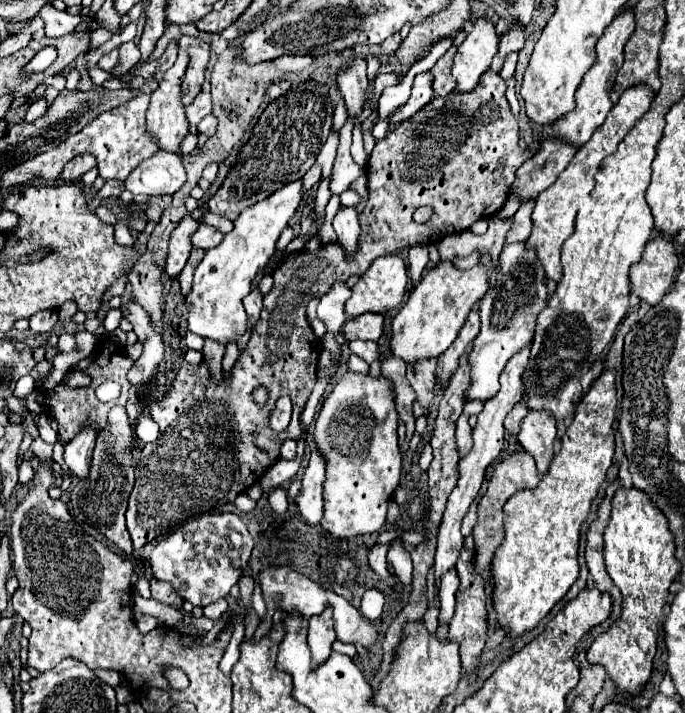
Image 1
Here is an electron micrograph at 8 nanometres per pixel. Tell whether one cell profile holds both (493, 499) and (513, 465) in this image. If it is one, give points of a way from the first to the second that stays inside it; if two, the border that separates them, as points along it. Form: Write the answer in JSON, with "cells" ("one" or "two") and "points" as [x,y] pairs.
{"cells":"one","points":[[502,472]]}

